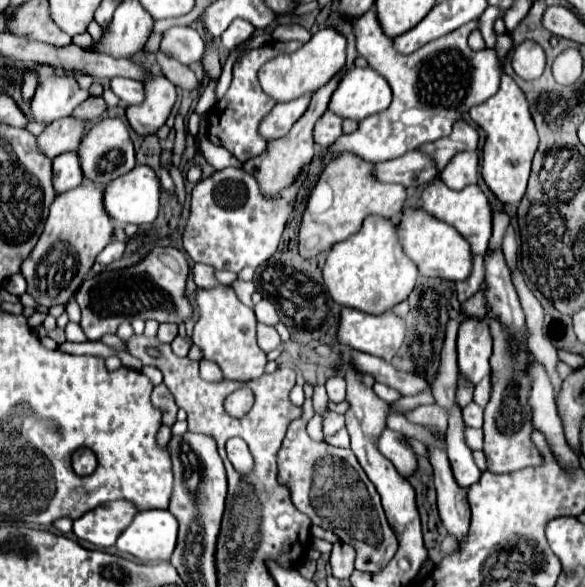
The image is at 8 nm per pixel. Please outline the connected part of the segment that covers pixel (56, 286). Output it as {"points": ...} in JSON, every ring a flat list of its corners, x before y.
{"points":[[81,183,77,189,57,195,45,231,39,243,21,265,21,275,27,281,27,293,45,307,67,303,79,289,85,273,93,267,101,249,113,241,113,223,101,207,101,191,95,183]]}

